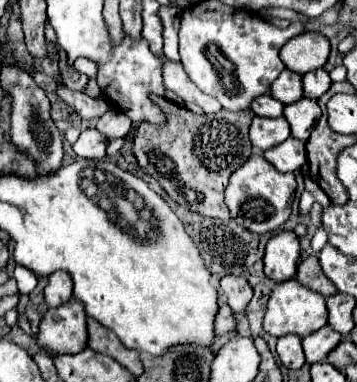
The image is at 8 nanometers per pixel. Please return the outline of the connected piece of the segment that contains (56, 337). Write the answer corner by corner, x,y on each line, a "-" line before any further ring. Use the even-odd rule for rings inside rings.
79,300
49,308
39,324
37,344
55,354
77,354
87,346
87,312

